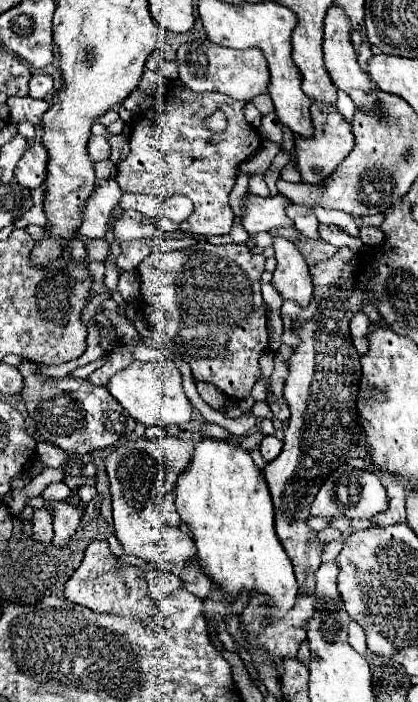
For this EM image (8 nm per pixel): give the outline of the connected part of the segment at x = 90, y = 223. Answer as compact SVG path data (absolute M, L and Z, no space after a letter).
M108 179L104 185L98 185L84 205L84 221L80 227L80 237L84 239L104 239L108 229L110 211L118 205L122 189L114 179Z

